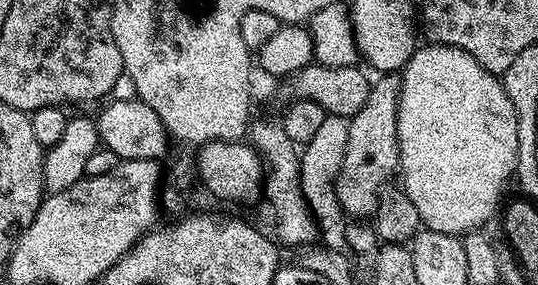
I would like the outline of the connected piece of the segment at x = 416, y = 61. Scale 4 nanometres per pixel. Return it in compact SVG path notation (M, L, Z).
M441 45L419 46L410 60L407 61L400 75L402 92L398 98L398 171L402 179L400 186L412 197L412 205L420 213L423 224L429 230L448 233L449 235L465 236L477 231L494 215L498 207L498 198L502 195L502 186L515 174L518 165L518 118L516 109L508 97L503 80L488 69L484 69L468 53L458 47L444 47Z

